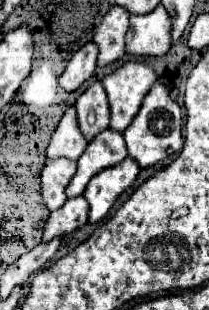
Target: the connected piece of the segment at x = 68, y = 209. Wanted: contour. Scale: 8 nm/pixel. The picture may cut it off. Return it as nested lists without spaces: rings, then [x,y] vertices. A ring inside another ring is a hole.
[[[75,196],[69,198],[59,210],[53,210],[49,214],[49,220],[43,230],[43,240],[51,240],[55,236],[65,236],[77,228],[81,228],[87,222],[89,216],[89,204],[85,196]]]

